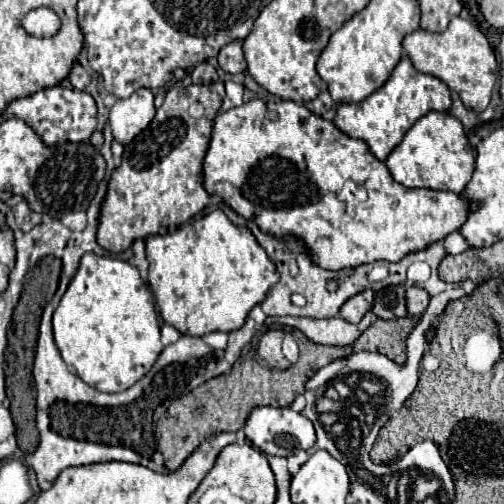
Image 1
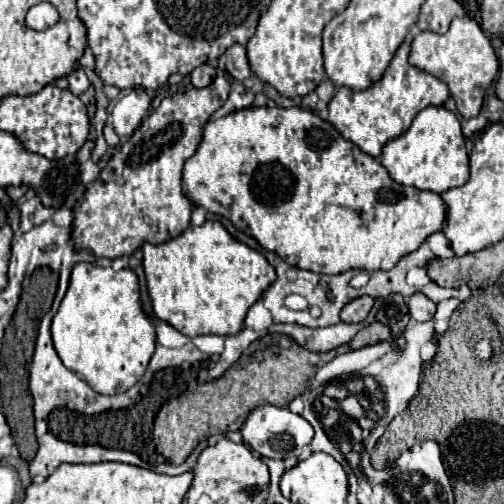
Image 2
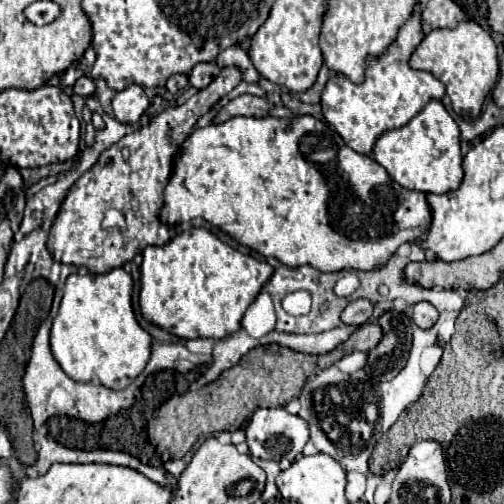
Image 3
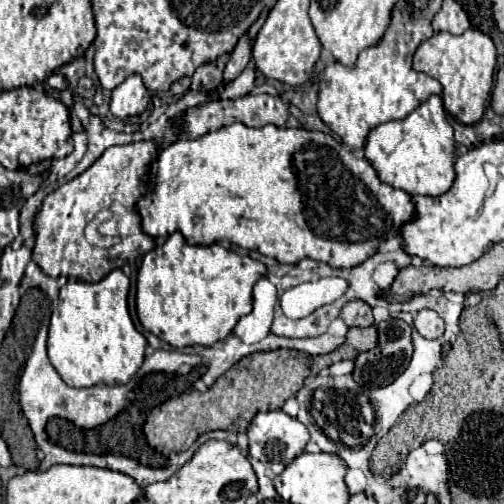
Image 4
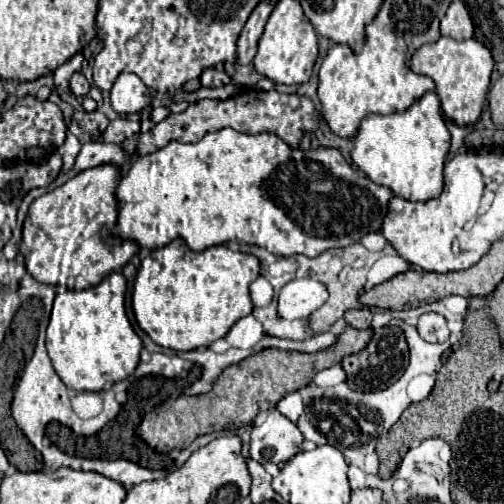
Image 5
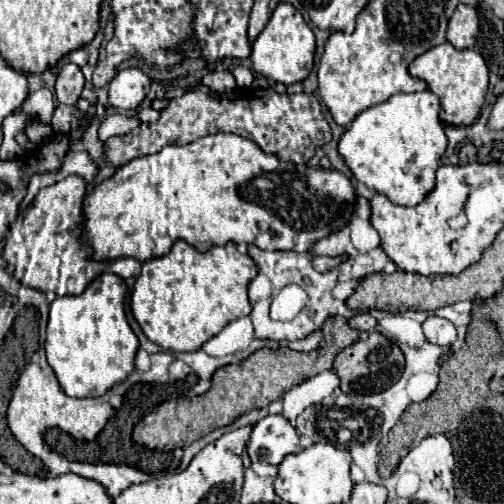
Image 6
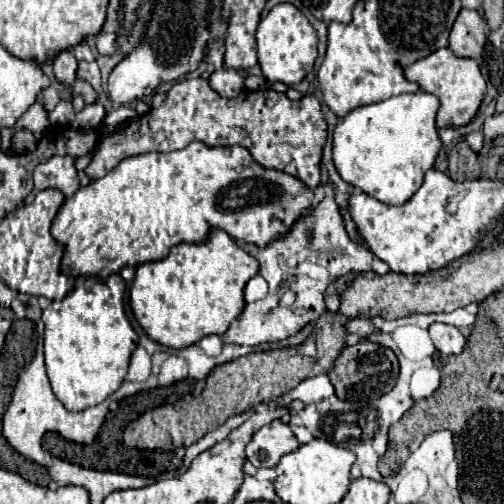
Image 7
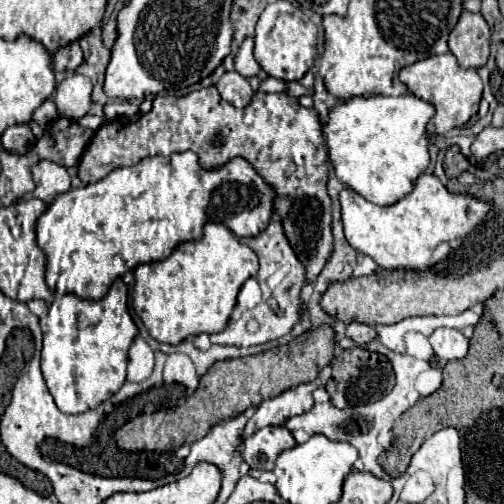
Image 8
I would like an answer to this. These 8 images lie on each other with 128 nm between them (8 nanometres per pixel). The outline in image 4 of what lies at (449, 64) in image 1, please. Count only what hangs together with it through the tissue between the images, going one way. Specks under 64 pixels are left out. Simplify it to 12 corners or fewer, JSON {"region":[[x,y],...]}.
{"region":[[472,28],[420,44],[412,68],[442,84],[464,124],[484,114],[496,46]]}

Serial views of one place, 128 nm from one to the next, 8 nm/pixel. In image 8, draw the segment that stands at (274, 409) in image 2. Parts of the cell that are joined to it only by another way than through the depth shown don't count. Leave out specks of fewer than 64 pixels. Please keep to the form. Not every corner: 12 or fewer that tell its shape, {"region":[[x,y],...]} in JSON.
{"region":[[268,426],[244,440],[250,468],[272,470],[296,440],[286,426]]}

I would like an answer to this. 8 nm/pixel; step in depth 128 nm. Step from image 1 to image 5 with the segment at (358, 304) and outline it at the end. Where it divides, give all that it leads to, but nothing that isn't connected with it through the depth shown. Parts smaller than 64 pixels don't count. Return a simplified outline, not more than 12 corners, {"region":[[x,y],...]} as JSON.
{"region":[[352,308],[344,320],[352,328],[370,328],[372,312]]}

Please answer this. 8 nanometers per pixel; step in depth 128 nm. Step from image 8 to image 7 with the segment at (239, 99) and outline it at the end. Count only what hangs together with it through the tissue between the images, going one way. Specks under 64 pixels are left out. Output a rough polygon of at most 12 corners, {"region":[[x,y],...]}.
{"region":[[228,68],[208,78],[212,90],[236,98],[244,90],[244,78]]}

